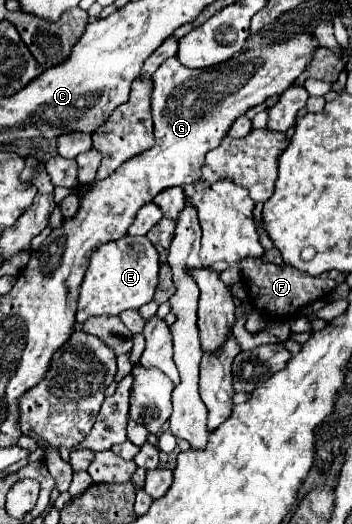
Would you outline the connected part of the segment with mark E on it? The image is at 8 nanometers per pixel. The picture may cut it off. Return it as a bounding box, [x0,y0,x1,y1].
[76,236,158,324]

